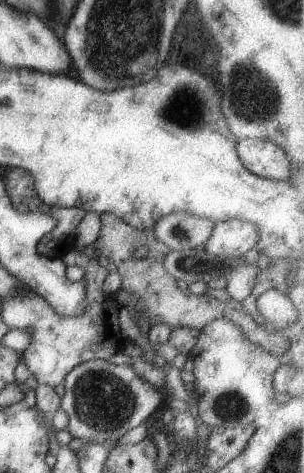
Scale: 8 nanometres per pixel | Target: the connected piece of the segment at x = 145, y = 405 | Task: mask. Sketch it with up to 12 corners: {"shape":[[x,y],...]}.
{"shape":[[94,360],[64,379],[68,431],[118,439],[162,407],[131,366]]}

